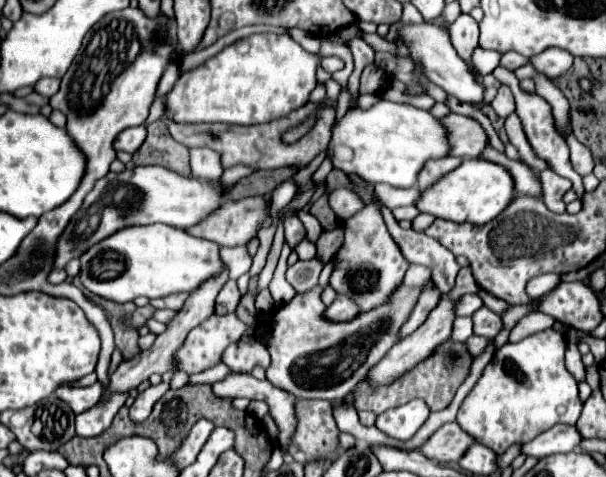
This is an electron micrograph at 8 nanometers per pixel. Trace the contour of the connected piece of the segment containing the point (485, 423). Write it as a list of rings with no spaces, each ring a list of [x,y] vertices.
[[[548,328],[516,344],[506,342],[464,398],[456,422],[478,444],[504,454],[512,444],[524,444],[554,424],[576,424],[582,412],[576,378],[564,366],[566,338]]]

